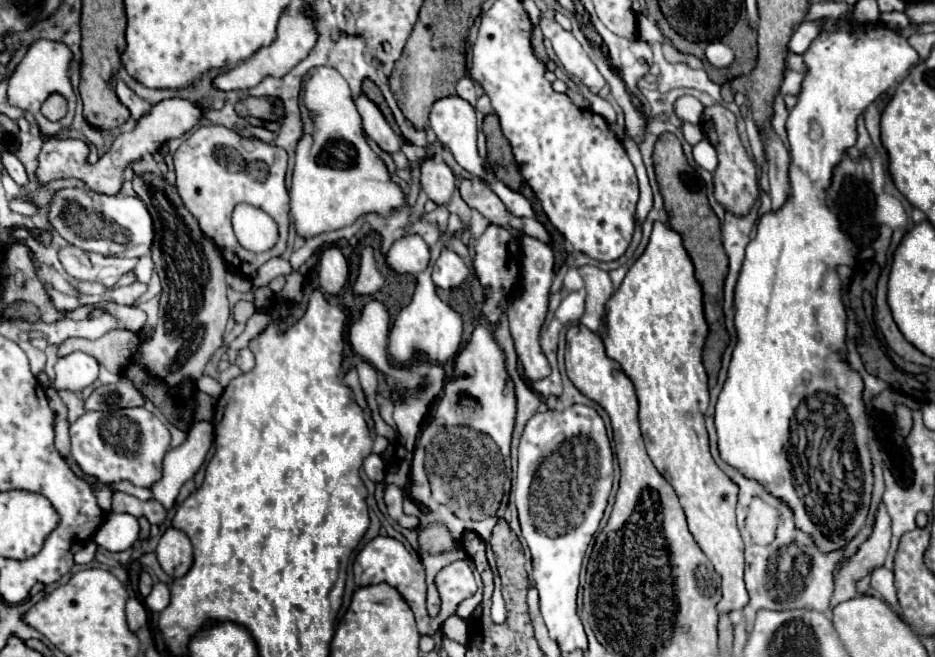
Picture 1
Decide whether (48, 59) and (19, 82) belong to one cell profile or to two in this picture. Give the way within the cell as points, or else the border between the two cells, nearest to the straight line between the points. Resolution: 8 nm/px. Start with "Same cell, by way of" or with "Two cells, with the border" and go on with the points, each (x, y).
Same cell, by way of (34, 74)

